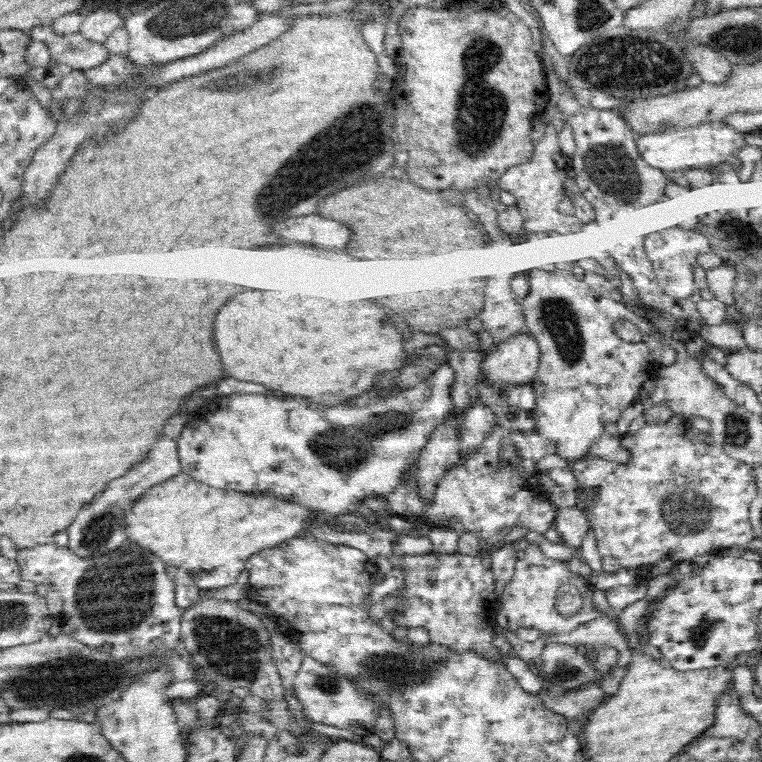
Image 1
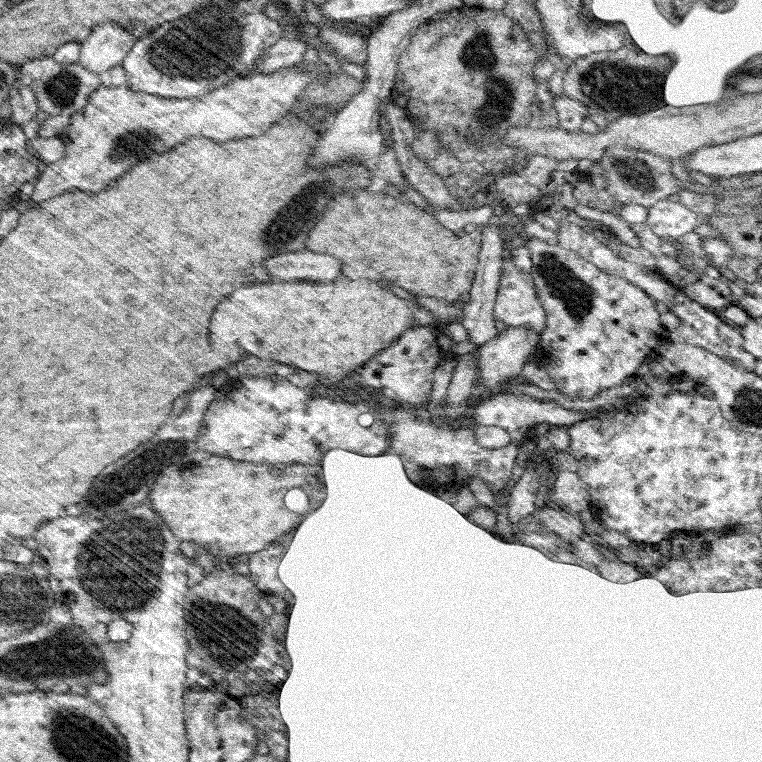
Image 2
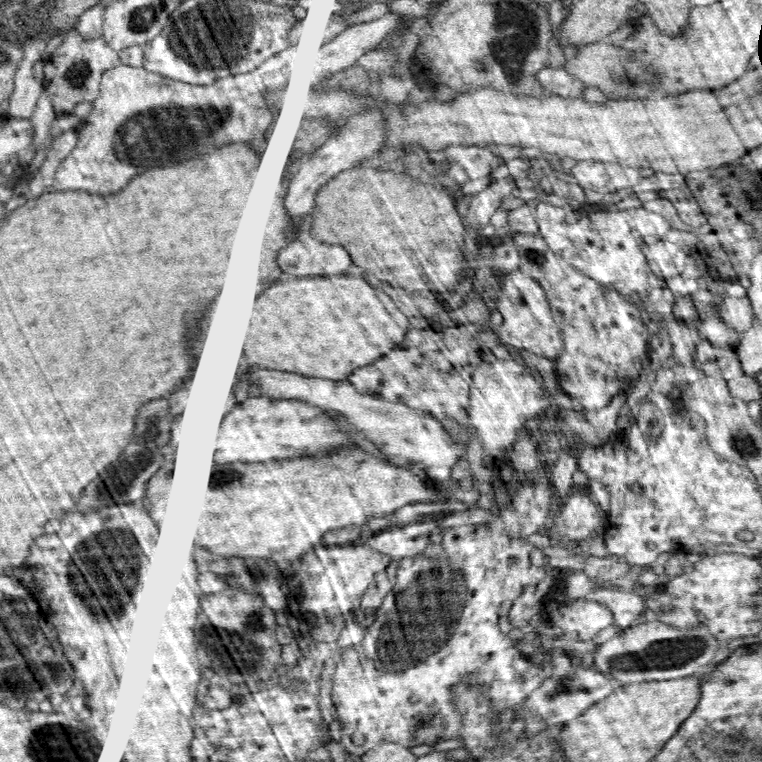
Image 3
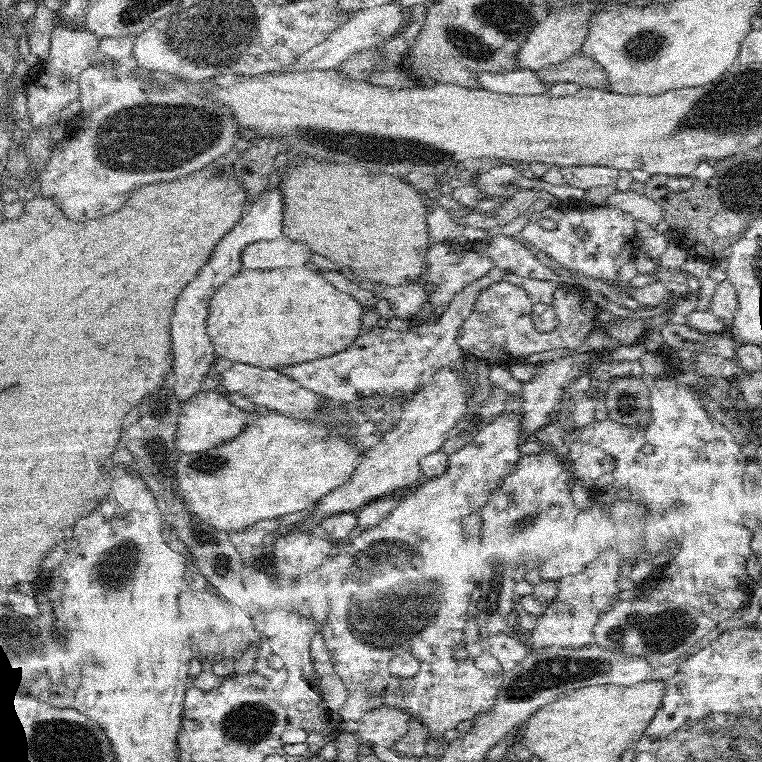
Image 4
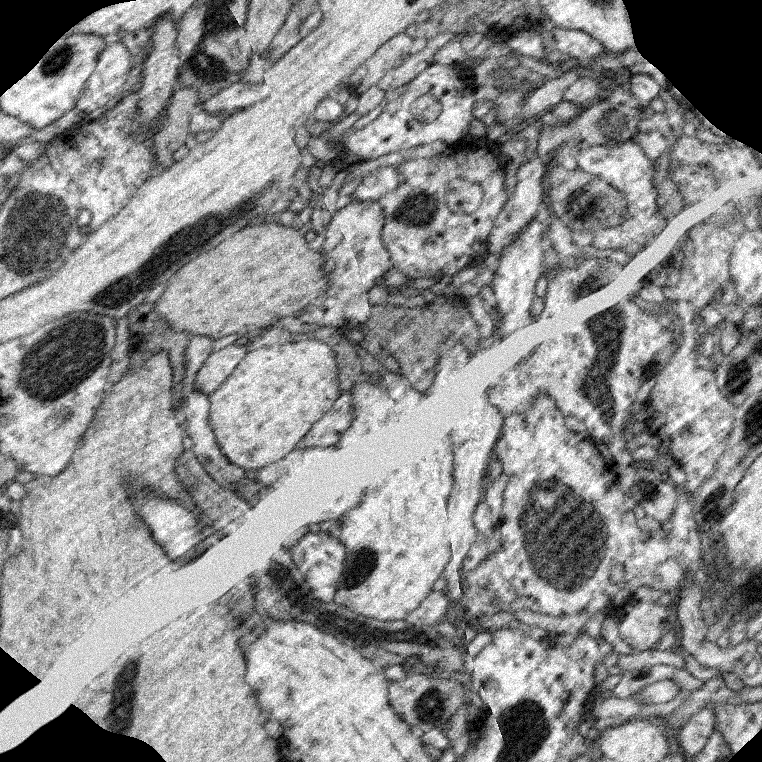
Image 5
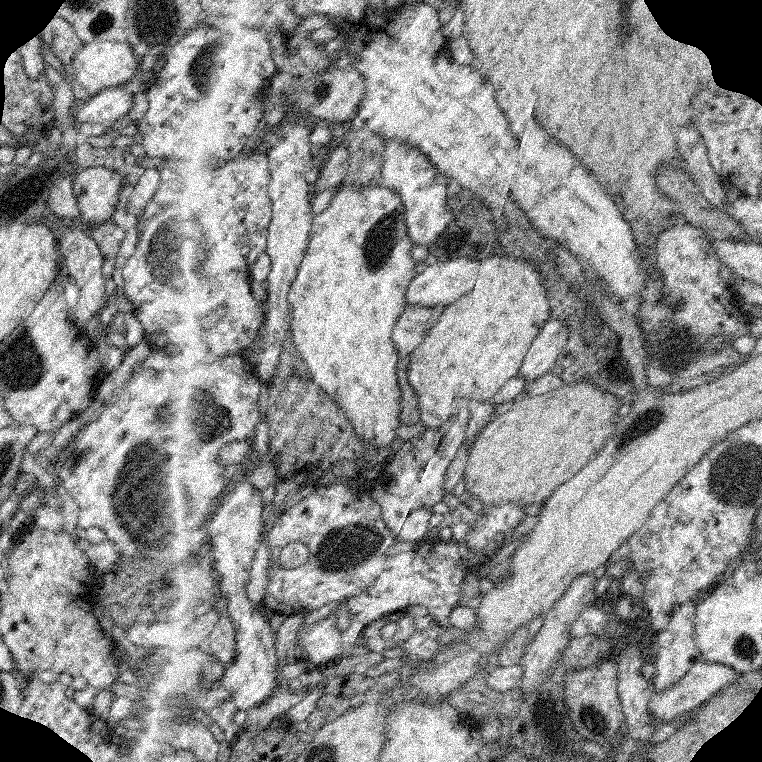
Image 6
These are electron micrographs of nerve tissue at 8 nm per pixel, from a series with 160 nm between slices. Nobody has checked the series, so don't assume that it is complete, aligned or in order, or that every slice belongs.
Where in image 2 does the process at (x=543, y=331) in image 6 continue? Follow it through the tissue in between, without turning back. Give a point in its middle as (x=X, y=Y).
(x=291, y=265)

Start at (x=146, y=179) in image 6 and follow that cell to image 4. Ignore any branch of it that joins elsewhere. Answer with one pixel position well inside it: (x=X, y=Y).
(x=225, y=734)

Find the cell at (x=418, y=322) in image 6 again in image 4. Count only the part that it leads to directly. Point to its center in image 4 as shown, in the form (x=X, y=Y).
(x=385, y=360)

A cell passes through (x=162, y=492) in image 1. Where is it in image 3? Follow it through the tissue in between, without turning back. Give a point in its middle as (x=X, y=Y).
(x=275, y=510)

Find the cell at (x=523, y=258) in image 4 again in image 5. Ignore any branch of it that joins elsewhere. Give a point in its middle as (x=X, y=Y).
(x=375, y=186)

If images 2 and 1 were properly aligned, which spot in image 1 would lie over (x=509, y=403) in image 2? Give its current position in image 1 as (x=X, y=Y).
(x=507, y=438)

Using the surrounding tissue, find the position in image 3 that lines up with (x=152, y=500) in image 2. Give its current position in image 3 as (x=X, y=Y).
(x=128, y=511)

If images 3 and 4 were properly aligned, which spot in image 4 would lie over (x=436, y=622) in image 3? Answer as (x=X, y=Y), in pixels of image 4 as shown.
(x=409, y=594)

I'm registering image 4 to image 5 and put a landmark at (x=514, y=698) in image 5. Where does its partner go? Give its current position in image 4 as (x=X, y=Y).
(x=269, y=696)

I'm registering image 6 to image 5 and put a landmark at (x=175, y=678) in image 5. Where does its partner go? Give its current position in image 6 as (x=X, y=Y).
(x=578, y=62)

